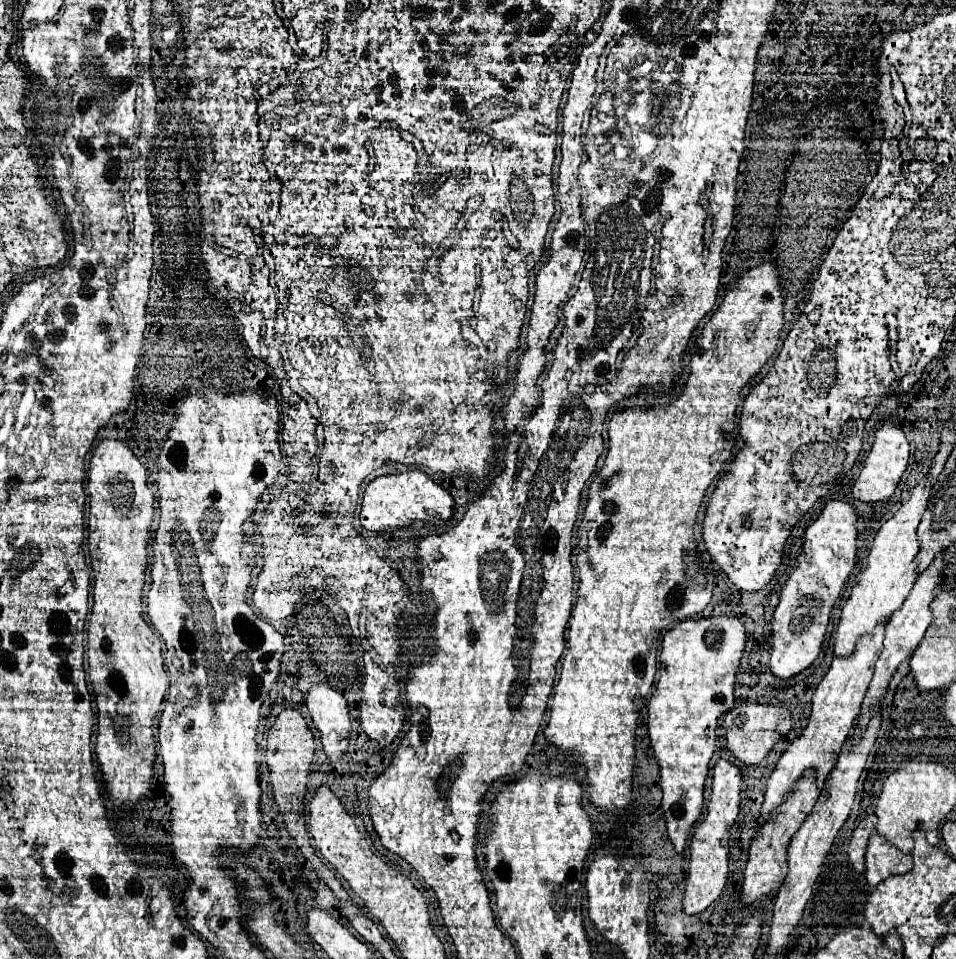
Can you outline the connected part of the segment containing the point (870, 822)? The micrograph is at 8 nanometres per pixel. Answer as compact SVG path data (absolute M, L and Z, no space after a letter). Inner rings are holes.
M870 815L856 827L856 831L852 835L852 841L848 847L848 857L850 857L854 871L858 871L858 873L864 873L864 855L866 855L870 833L874 829L876 829L876 815Z

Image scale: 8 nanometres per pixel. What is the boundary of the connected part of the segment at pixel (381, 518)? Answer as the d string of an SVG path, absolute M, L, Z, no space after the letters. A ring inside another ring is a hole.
M414 469L398 475L384 475L366 487L362 511L360 511L360 523L368 531L376 533L392 533L402 527L420 527L420 525L442 525L452 519L454 515L454 499L452 495L442 489L438 483L434 483L424 471Z

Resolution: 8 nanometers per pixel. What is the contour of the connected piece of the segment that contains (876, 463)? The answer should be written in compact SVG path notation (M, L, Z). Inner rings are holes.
M894 423L882 425L876 431L876 441L874 441L872 451L868 453L866 461L862 463L860 477L856 479L856 483L852 487L852 497L856 501L862 501L862 503L876 503L876 501L888 499L896 491L896 487L900 483L900 477L906 471L908 453L910 453L910 445L908 445L906 435L902 433L902 429L896 427Z

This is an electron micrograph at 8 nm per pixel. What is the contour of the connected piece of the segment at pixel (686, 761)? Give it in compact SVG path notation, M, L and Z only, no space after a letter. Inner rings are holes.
M714 615L704 619L684 619L666 631L662 641L662 667L656 691L648 701L648 735L652 749L660 763L662 807L668 827L668 837L676 851L682 853L690 827L698 821L704 805L704 781L708 777L708 763L716 751L718 717L734 705L734 681L740 657L746 647L746 627L734 615Z

